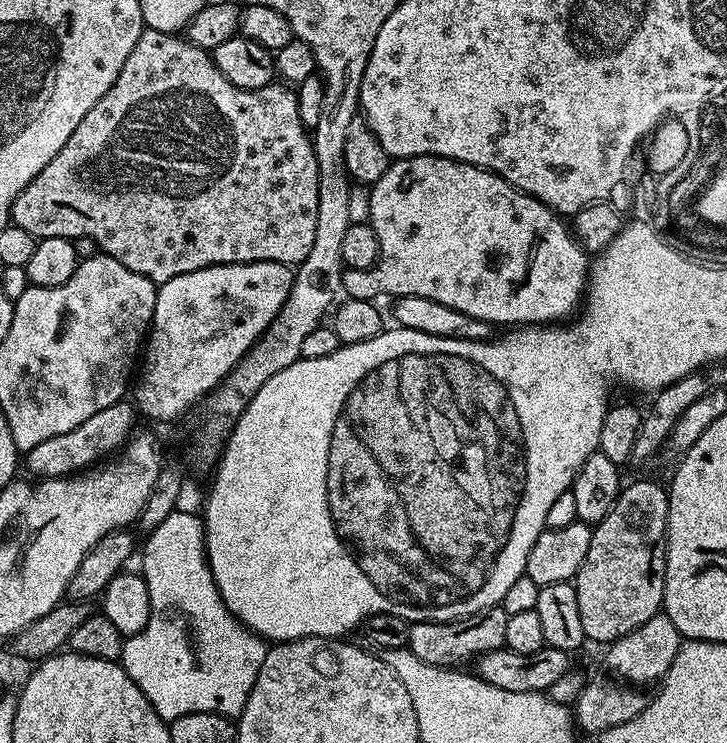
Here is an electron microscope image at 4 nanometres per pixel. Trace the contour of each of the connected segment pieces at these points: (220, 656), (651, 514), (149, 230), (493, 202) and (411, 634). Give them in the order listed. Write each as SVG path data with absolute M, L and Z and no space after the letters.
M183 510L172 512L170 518L147 533L146 539L139 553L138 568L146 582L146 590L150 590L150 618L138 634L125 639L118 662L166 722L195 712L239 718L250 690L254 690L258 670L262 670L262 662L266 662L269 645L263 636L250 631L220 597L208 565L208 551L204 548L204 521L197 513L195 516Z
M636 480L633 484L625 483L620 490L620 497L614 502L614 506L610 510L610 514L606 514L606 518L602 518L592 528L592 537L590 538L590 550L586 550L586 558L582 562L582 566L578 570L578 574L574 578L576 586L576 597L578 598L578 614L582 618L582 630L585 637L589 641L597 640L601 646L607 646L613 640L622 638L626 634L630 634L630 630L634 630L638 626L642 626L642 622L650 622L650 618L654 618L661 611L664 603L664 554L666 551L666 537L668 534L668 493L665 485L662 483L655 484L652 480Z
M145 27L138 38L134 50L130 50L130 58L126 58L126 66L122 66L122 74L114 78L114 86L98 98L94 110L78 122L78 130L70 134L66 146L50 158L48 165L41 170L38 178L18 194L12 203L11 223L17 224L26 234L39 239L66 238L79 241L79 236L89 236L97 244L99 251L105 256L113 256L122 266L134 270L134 274L142 274L159 286L170 278L178 278L178 274L190 274L190 270L202 270L215 264L245 264L246 262L278 262L289 266L298 266L310 254L314 246L314 229L318 226L318 162L314 154L310 130L298 118L298 98L291 87L280 82L273 82L246 90L234 86L222 70L212 61L212 52L207 48L199 48L187 38L170 32L159 32Z
M411 156L405 160L393 159L388 165L386 174L371 185L368 198L370 200L370 218L374 234L378 234L380 261L366 270L347 269L344 274L343 291L354 300L375 301L376 296L413 296L414 298L430 298L434 302L442 302L442 306L450 306L450 310L462 310L462 314L470 314L470 318L478 318L493 326L548 326L553 322L564 322L581 307L586 296L586 285L590 275L590 256L584 251L573 229L564 225L565 217L555 208L548 207L540 200L519 192L513 184L507 184L501 176L495 176L487 168L479 168L473 164L460 164L450 158L441 156Z
M503 606L478 610L457 620L418 620L408 629L408 648L422 662L430 662L439 668L464 666L483 652L504 647L508 611Z

